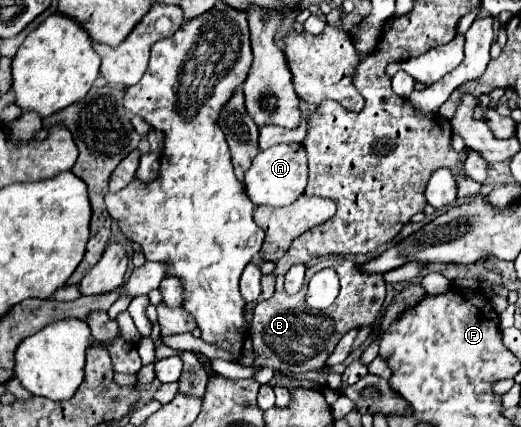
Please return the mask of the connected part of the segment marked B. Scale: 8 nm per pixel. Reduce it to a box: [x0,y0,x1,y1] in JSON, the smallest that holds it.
[250,258,384,390]

